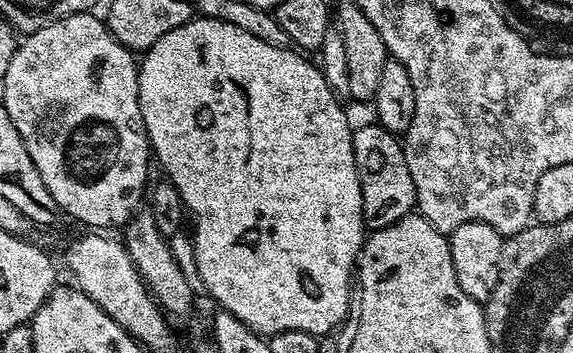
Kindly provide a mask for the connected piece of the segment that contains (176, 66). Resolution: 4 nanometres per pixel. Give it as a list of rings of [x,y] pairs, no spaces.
[[[194,16],[190,22],[183,24],[179,28],[175,28],[171,32],[167,32],[167,36],[163,36],[156,42],[150,50],[144,51],[143,57],[139,62],[137,72],[137,87],[139,88],[139,108],[143,116],[143,124],[145,132],[149,135],[149,144],[151,147],[152,157],[159,165],[165,169],[164,177],[170,182],[174,188],[178,190],[179,196],[184,202],[184,209],[197,217],[197,231],[193,234],[193,262],[197,265],[197,274],[201,277],[201,282],[205,285],[205,290],[218,303],[220,309],[227,311],[231,316],[235,316],[239,320],[243,320],[243,324],[247,324],[247,328],[251,328],[255,333],[262,336],[272,336],[279,332],[287,332],[294,330],[295,332],[307,332],[324,336],[330,332],[336,331],[337,326],[345,318],[345,313],[349,310],[349,277],[354,277],[355,263],[358,261],[361,247],[365,245],[367,237],[367,227],[365,225],[365,213],[363,212],[363,192],[359,184],[359,172],[355,164],[355,156],[353,155],[353,131],[354,127],[349,126],[349,118],[345,115],[342,99],[338,98],[333,90],[327,84],[324,74],[321,72],[320,65],[308,62],[304,53],[298,52],[293,48],[276,46],[275,44],[267,44],[267,40],[259,40],[259,36],[251,36],[251,32],[246,32],[244,28],[235,28],[235,24],[227,24],[218,18],[206,18],[204,16]]]

